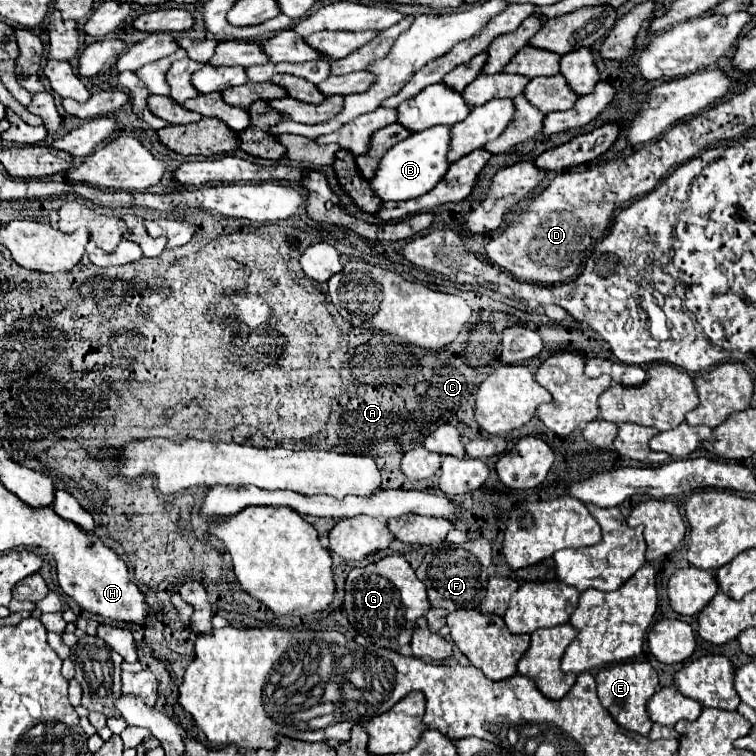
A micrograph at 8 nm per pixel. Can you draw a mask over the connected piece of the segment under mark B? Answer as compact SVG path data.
M435 125L421 133L413 133L399 145L391 147L381 159L375 177L371 179L377 197L381 197L383 201L405 201L429 193L449 171L451 165L447 161L447 153L451 147L449 143L451 143L451 127Z

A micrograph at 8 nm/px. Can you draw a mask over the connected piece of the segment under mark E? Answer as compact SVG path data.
M627 661L627 663L609 665L609 667L603 667L597 673L595 679L597 679L599 701L611 713L615 723L621 725L627 731L647 735L653 723L651 723L651 719L645 711L645 703L655 693L655 687L659 683L657 671L651 667L651 663L647 663L647 661Z

